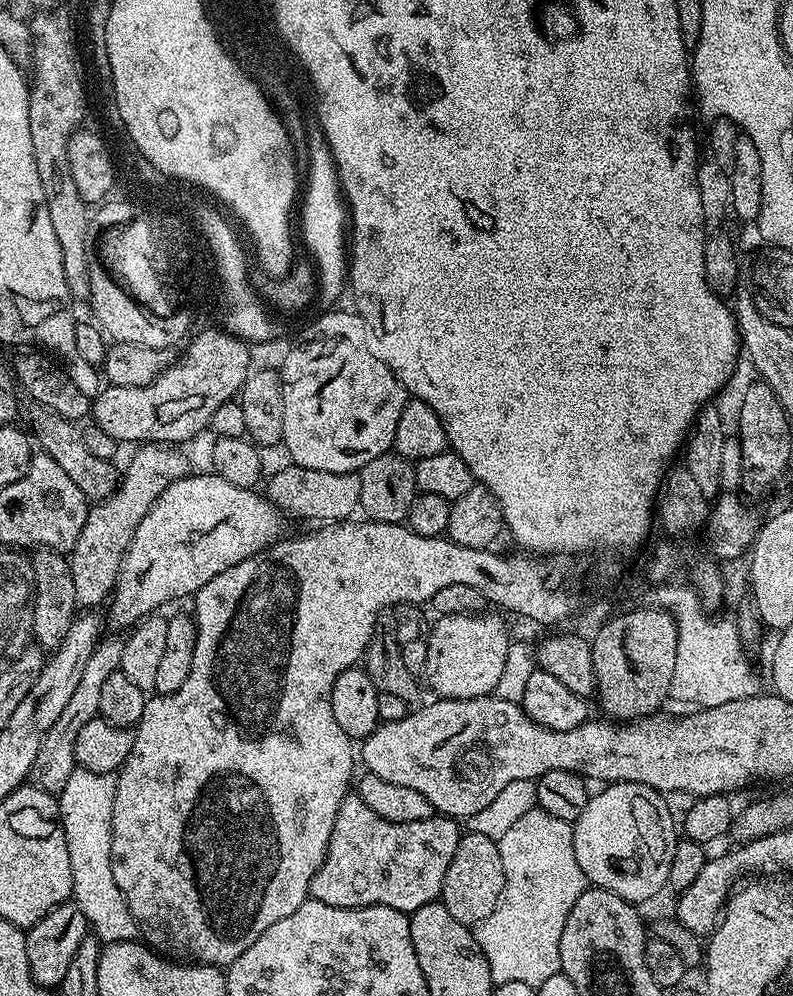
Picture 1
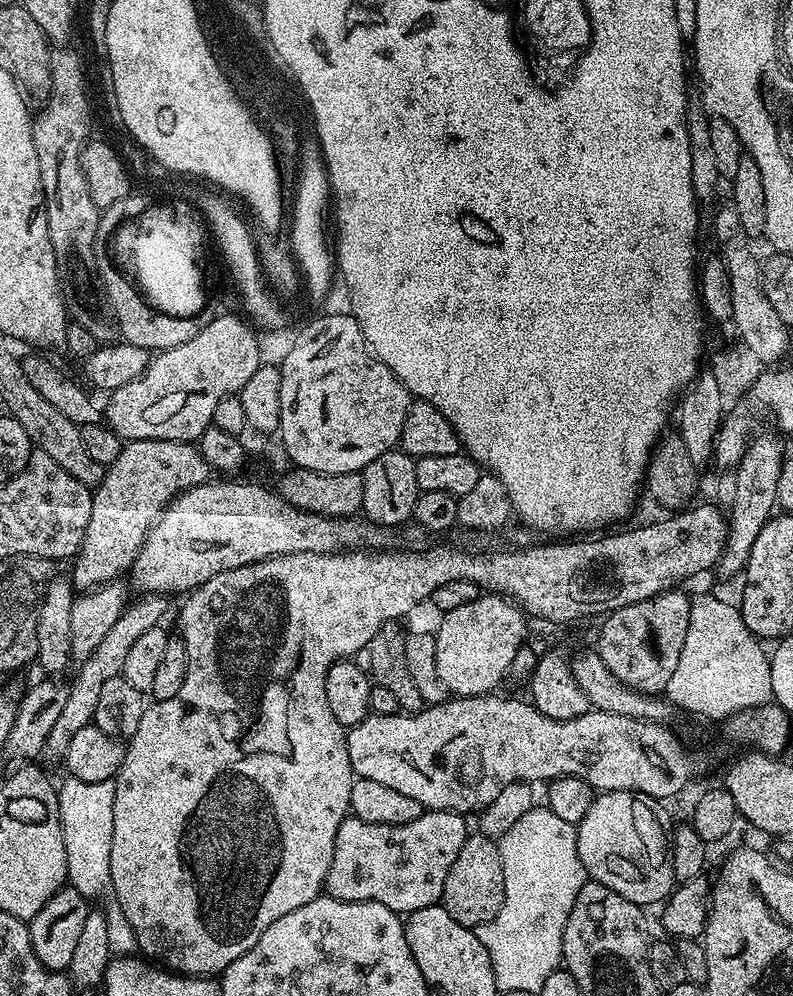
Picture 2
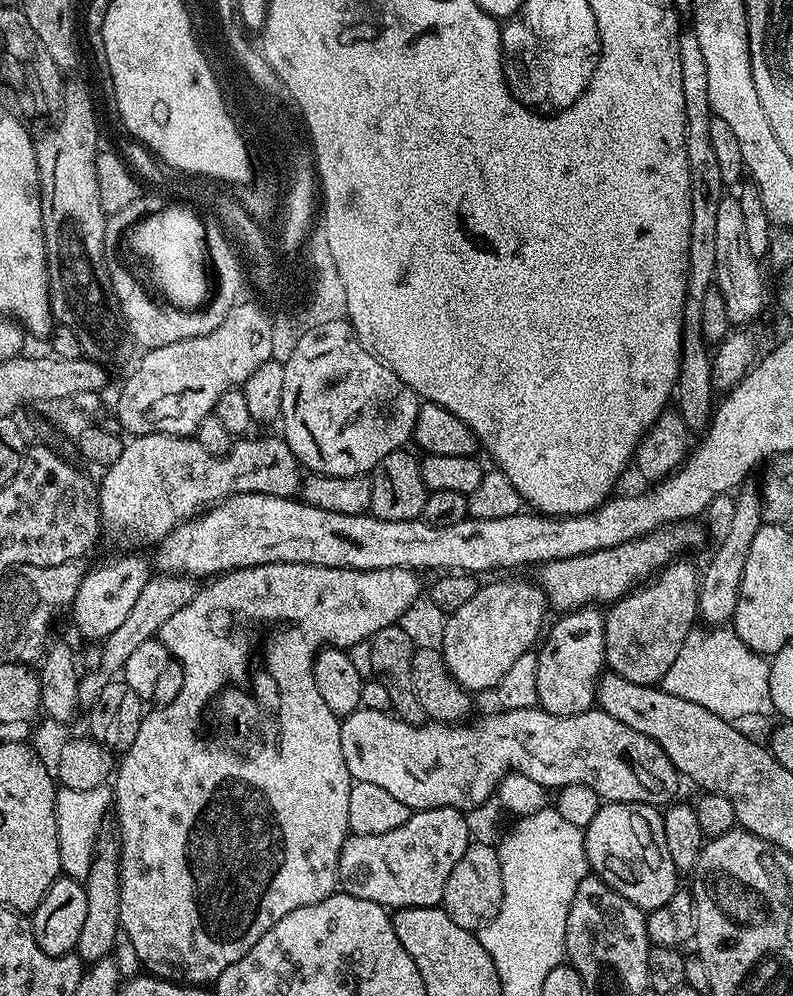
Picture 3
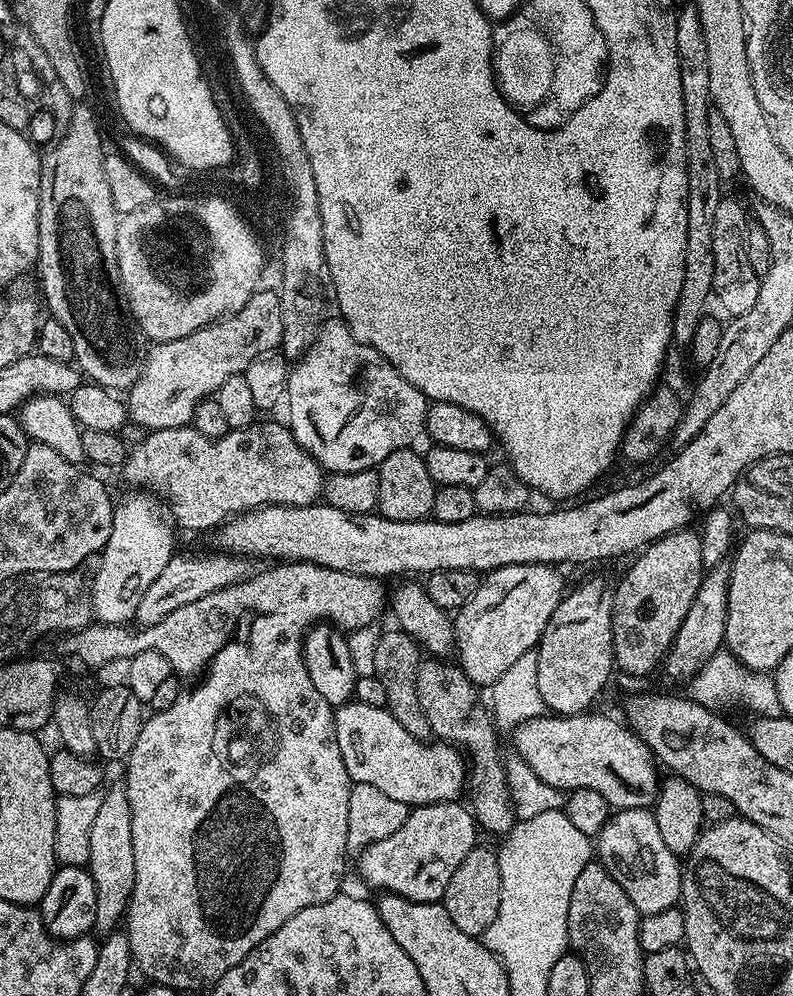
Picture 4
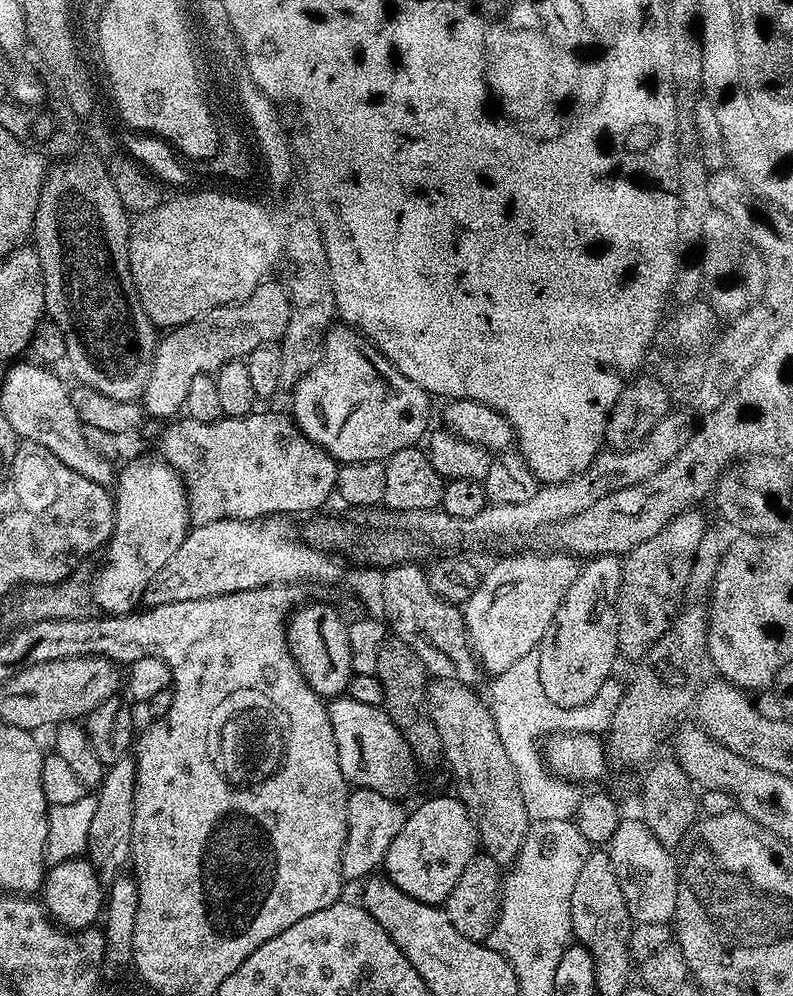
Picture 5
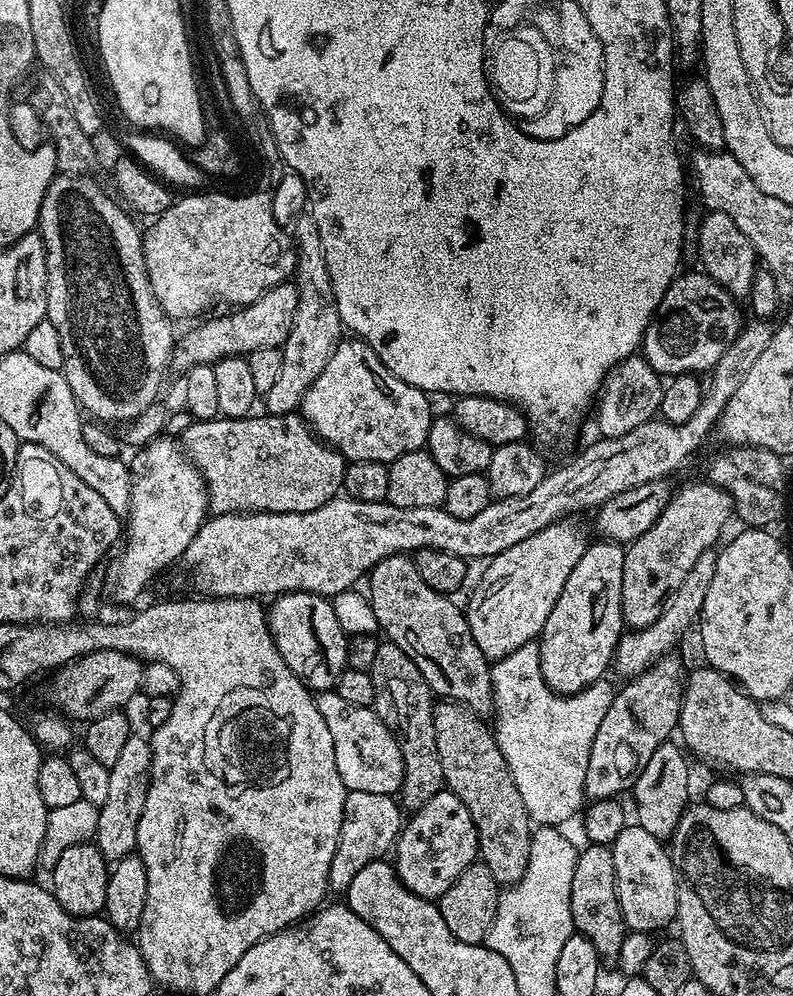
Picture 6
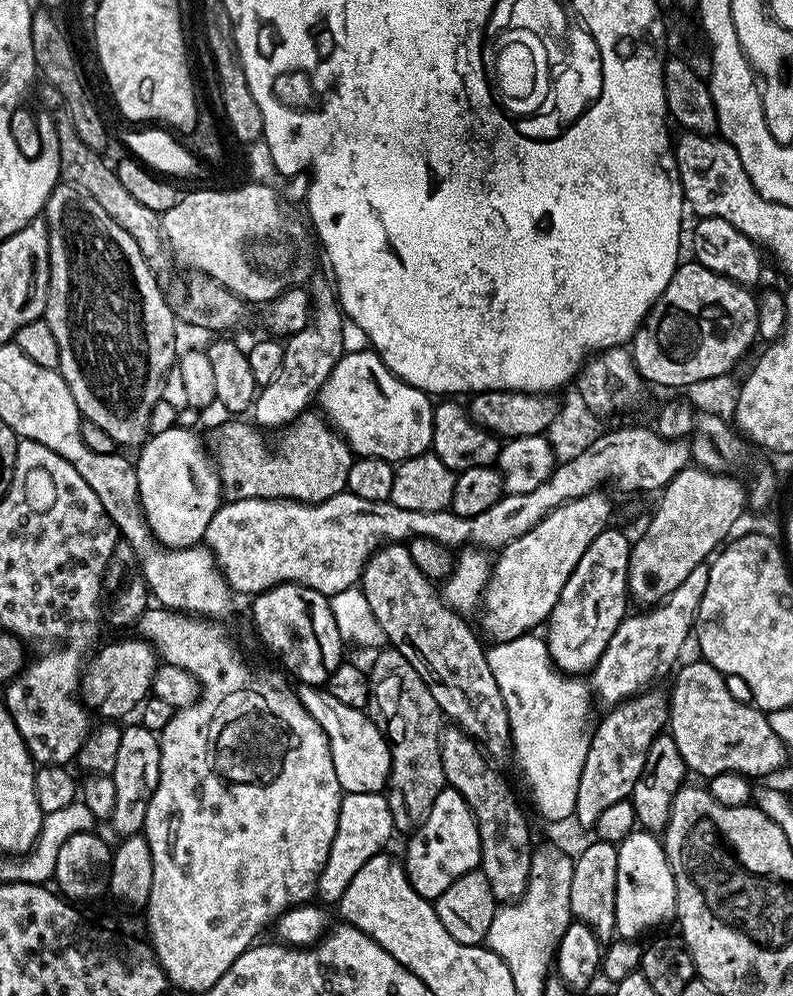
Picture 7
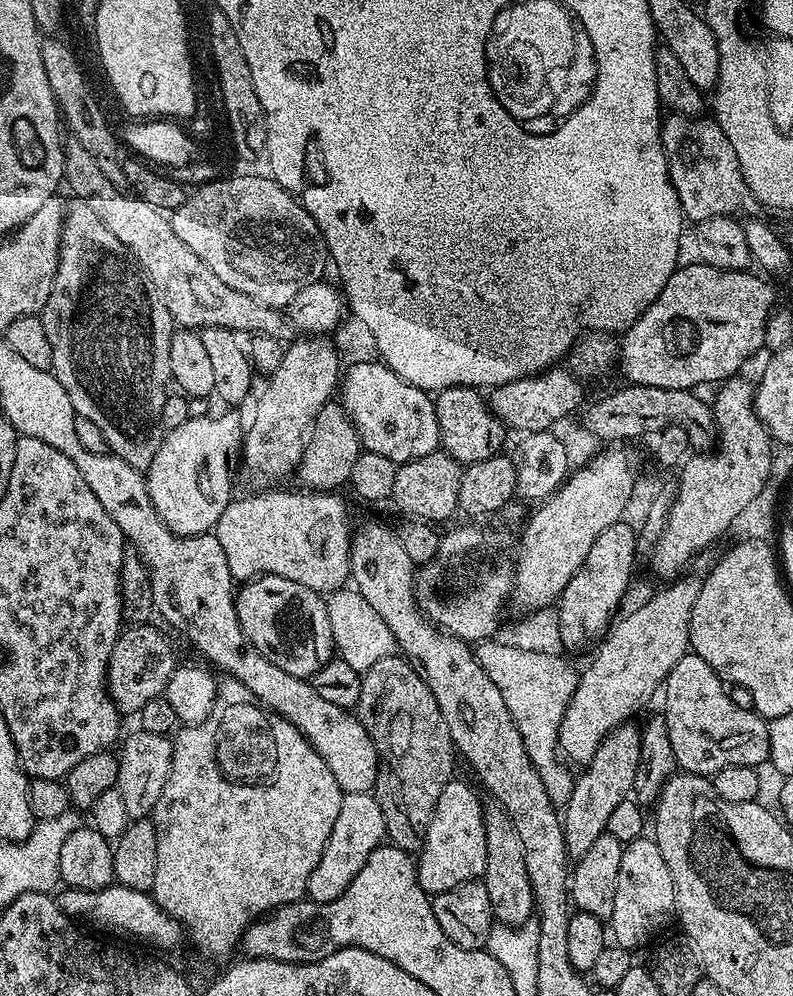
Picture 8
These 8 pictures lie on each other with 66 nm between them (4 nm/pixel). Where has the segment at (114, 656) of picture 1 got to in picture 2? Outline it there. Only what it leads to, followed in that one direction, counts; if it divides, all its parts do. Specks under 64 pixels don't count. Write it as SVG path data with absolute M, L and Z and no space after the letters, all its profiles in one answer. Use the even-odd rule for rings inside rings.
M144 594L138 599L140 600L136 602L134 600L131 606L125 607L118 622L110 626L110 631L103 636L101 644L95 648L94 654L90 654L90 658L86 658L86 662L75 669L76 677L73 678L72 684L67 685L66 706L62 706L62 714L58 714L58 722L54 722L50 730L50 738L46 738L43 751L45 757L53 756L56 762L63 761L66 746L70 746L70 738L74 738L74 734L78 734L78 730L82 730L87 724L93 723L92 715L98 706L98 693L101 692L102 685L110 678L123 673L126 654L130 651L130 646L134 646L135 640L146 634L146 630L157 627L163 621L160 619L168 608L167 602L164 601L167 599L163 595Z

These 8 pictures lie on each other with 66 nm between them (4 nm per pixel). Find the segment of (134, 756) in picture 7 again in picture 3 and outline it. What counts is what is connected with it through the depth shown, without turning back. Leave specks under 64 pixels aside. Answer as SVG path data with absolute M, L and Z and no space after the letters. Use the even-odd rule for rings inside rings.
M101 835L96 841L96 853L90 864L88 879L83 881L86 890L86 923L78 938L75 955L91 966L102 958L112 956L120 927L120 842L115 835Z

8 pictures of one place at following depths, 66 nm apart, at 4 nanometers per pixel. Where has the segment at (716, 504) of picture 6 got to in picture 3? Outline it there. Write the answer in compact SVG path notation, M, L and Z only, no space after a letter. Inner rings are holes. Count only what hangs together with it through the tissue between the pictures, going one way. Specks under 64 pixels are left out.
M680 558L667 568L660 569L651 580L633 588L607 609L604 617L604 659L607 667L622 678L656 686L663 681L666 670L674 666L674 658L678 658L678 650L682 650L689 632L693 631L695 624L692 623L697 623L700 610L698 568L686 561Z

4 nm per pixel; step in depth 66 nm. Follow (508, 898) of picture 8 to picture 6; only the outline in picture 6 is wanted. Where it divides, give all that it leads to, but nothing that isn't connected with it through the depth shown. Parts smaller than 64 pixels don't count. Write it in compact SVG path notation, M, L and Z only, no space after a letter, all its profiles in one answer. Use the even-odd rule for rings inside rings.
M455 702L437 703L432 713L434 714L434 738L438 738L438 758L442 758L444 782L447 791L462 798L466 810L470 810L470 818L474 818L476 837L480 843L479 859L488 867L490 874L494 874L497 884L501 886L517 884L522 874L526 874L526 862L530 858L534 824L528 817L518 787L507 768L506 758L499 750L493 729L489 725L487 728L484 725L485 721L476 713Z

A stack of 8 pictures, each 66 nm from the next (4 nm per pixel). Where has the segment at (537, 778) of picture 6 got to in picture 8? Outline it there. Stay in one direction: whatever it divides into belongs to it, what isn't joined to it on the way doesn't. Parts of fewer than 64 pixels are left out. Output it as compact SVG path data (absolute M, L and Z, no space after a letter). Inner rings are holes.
M499 640L481 641L474 651L479 664L490 674L491 681L502 690L506 708L523 736L523 745L539 770L547 794L558 806L567 803L573 792L575 777L560 762L559 730L579 684L579 673L573 671L560 654L526 651Z

